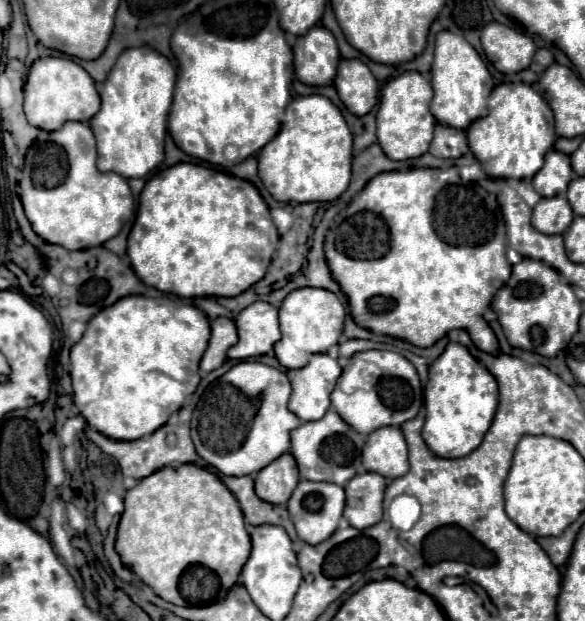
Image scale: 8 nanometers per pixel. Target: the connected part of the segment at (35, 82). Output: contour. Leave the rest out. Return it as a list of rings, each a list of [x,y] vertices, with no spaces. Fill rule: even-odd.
[[[43,57],[31,65],[25,83],[27,121],[43,131],[61,129],[67,121],[87,121],[99,111],[99,93],[91,75],[67,57]]]

